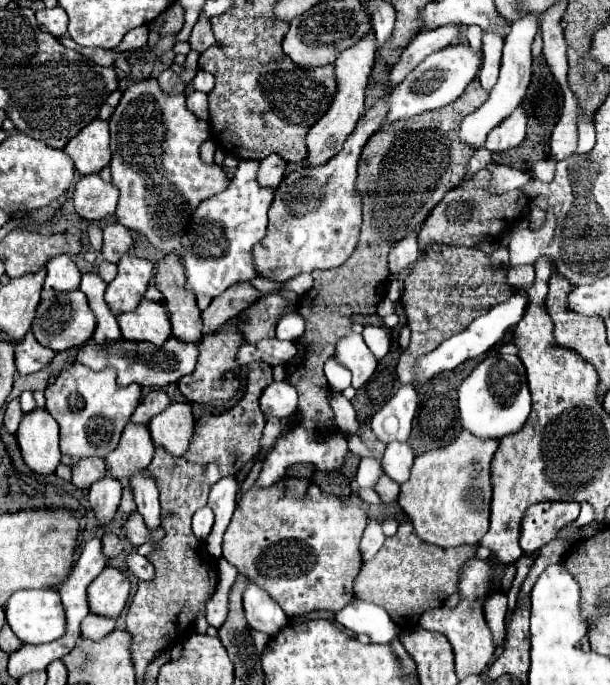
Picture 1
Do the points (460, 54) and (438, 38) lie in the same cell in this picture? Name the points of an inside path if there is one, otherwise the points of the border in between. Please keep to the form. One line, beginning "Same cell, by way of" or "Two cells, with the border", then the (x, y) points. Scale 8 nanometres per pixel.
Two cells, with the border (394, 88), (401, 81), (404, 81), (408, 74), (431, 53), (456, 44), (459, 41)

